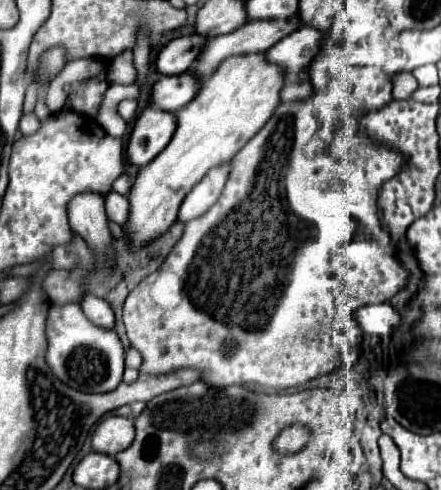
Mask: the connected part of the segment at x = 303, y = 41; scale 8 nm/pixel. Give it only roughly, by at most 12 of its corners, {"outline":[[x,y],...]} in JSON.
{"outline":[[301,26],[267,52],[295,76],[321,48],[323,32]]}

